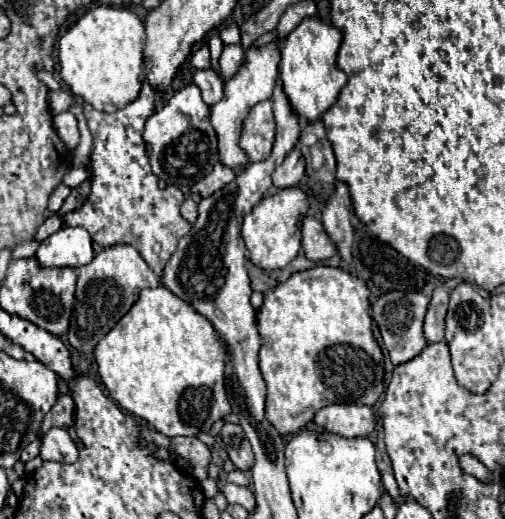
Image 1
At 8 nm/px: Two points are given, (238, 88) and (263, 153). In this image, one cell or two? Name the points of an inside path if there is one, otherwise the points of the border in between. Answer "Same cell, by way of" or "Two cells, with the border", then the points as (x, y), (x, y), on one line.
Two cells, with the border (249, 163), (248, 159), (245, 159), (244, 151), (241, 151), (240, 146), (238, 146), (242, 124), (250, 110), (258, 102), (272, 99)

